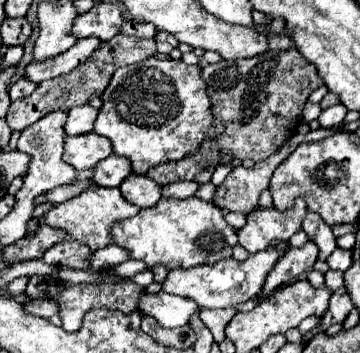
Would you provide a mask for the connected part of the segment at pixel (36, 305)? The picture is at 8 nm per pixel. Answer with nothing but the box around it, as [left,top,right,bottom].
[24,298,58,318]

